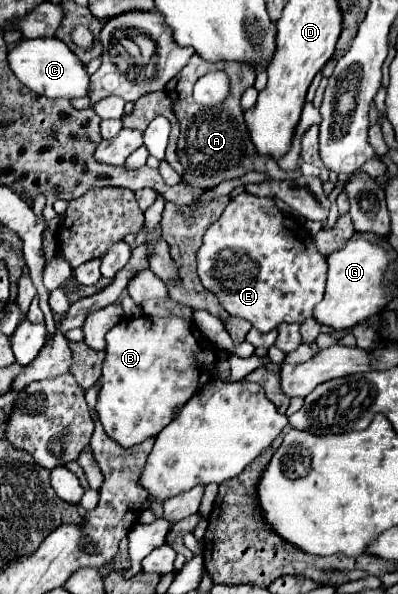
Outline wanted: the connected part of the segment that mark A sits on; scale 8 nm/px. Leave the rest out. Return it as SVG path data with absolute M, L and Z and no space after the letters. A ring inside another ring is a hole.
M193 55L191 61L169 83L167 91L175 103L173 105L175 117L181 127L181 135L179 135L179 143L177 143L177 157L185 169L183 183L189 183L191 187L207 191L207 189L217 187L223 181L239 179L249 171L261 171L269 179L277 179L277 181L291 179L295 175L295 173L281 171L279 165L273 163L273 159L261 159L261 155L257 155L257 151L249 139L249 131L243 121L243 109L239 105L239 97L241 97L241 91L245 91L253 83L255 83L255 67L253 65L239 63L239 61L215 61L213 63L199 55ZM213 69L227 69L229 79L231 79L231 95L225 103L219 105L219 109L201 109L201 105L197 105L193 101L193 85L201 75L205 75L207 71L213 71Z

